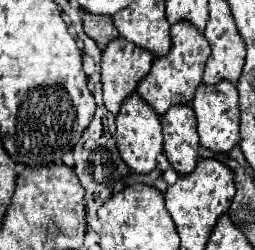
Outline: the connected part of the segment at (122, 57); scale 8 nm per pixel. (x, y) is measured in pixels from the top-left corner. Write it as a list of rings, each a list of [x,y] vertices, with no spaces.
[[[117,38],[109,44],[101,58],[103,104],[117,116],[123,100],[137,90],[137,84],[147,76],[153,64],[153,54]]]

